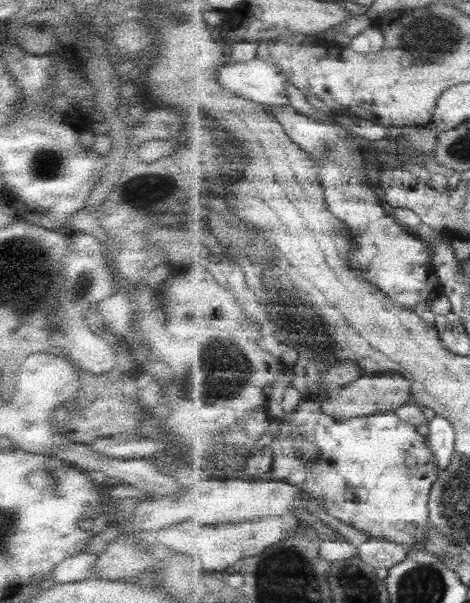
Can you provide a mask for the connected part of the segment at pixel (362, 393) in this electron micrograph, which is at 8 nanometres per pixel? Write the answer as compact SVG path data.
M380 374L378 376L364 376L354 380L352 384L342 387L337 392L329 394L322 400L326 414L336 416L342 420L369 417L382 413L394 413L398 408L413 402L413 382L402 374Z

